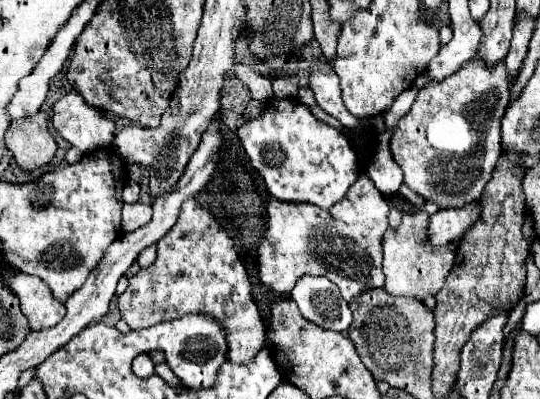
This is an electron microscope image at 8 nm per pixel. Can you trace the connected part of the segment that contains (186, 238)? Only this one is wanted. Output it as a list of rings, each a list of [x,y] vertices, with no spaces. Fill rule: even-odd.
[[[187,199],[181,205],[181,213],[177,223],[169,229],[169,233],[157,243],[157,259],[151,267],[141,269],[135,277],[129,279],[129,287],[119,297],[121,317],[127,321],[131,329],[145,329],[157,325],[161,321],[179,319],[183,315],[211,315],[223,325],[225,341],[227,341],[227,359],[229,361],[249,361],[257,349],[263,347],[265,341],[265,325],[261,321],[259,309],[251,299],[251,283],[243,263],[239,261],[237,251],[233,249],[233,241],[227,231],[213,219],[213,215],[199,207],[197,199]]]

